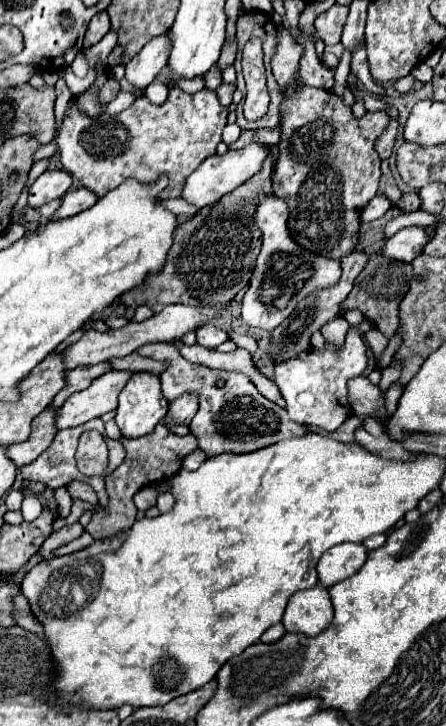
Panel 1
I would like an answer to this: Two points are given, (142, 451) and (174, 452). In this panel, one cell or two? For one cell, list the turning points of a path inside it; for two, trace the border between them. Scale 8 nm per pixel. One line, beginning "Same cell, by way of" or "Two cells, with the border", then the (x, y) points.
Same cell, by way of (158, 452)

